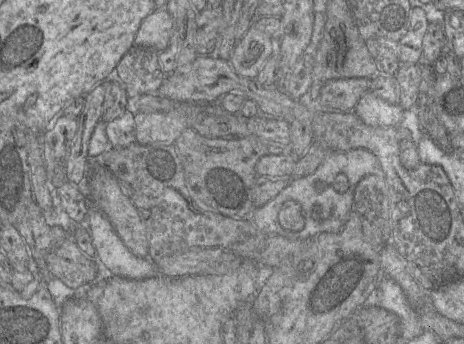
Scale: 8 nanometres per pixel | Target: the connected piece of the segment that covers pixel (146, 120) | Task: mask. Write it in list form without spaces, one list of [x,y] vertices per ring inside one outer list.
[[[139,112],[135,115],[136,141],[142,145],[174,144],[189,122],[184,112]]]

